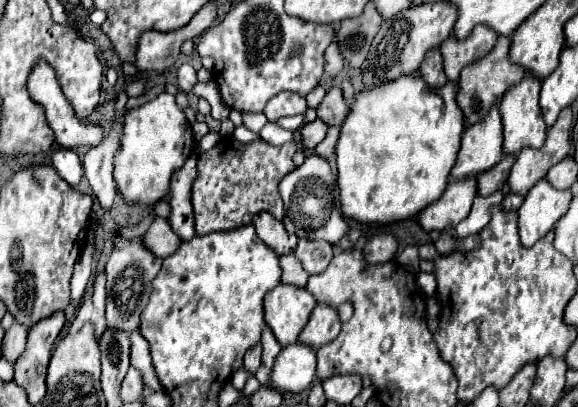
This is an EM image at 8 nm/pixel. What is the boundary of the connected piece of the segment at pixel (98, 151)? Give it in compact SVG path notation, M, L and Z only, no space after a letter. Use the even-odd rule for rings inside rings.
M118 94L116 122L114 122L112 132L104 138L102 144L98 144L94 150L90 150L84 156L84 174L90 180L90 186L104 210L112 208L112 202L118 192L114 178L112 178L112 158L114 158L114 152L118 150L118 140L122 134L122 116L124 116L126 100L128 100L126 94Z

